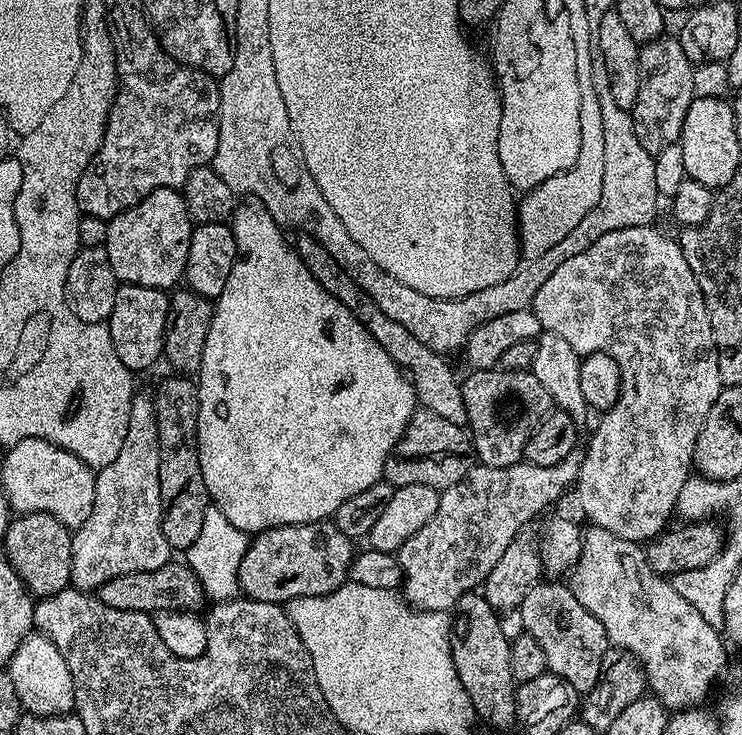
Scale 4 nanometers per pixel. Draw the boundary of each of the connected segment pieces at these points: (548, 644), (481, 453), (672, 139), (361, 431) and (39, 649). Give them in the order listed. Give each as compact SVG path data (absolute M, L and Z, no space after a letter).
M537 582L522 598L518 609L522 614L522 626L526 635L534 638L534 642L538 642L538 646L542 646L542 651L546 654L548 671L554 673L558 678L570 682L570 686L574 686L576 692L583 694L594 686L594 682L598 682L600 671L604 668L604 656L610 650L608 635L606 630L602 630L602 622L598 622L598 618L594 618L594 614L590 614L590 610L586 610L586 606L582 606L582 602L578 602L578 598L574 598L572 589L567 583L548 583L552 584Z
M489 370L487 372L469 371L462 380L462 398L466 402L468 415L467 431L472 437L474 456L480 464L495 468L509 468L512 464L524 460L526 442L530 434L538 426L538 422L553 407L552 399L546 394L542 382L534 378L531 370L526 372L501 372Z
M665 34L640 45L638 98L630 111L634 134L638 134L642 150L653 157L666 150L666 146L674 146L680 142L682 122L686 122L686 110L690 110L690 102L694 98L693 67L675 35Z
M244 198L236 204L230 217L230 227L236 243L236 266L226 278L222 294L217 296L212 310L210 334L206 334L206 346L202 352L202 377L204 384L198 387L198 462L202 466L202 482L206 482L209 501L222 510L238 530L255 534L268 528L281 528L287 524L315 524L329 519L354 494L381 483L386 458L396 451L396 444L402 438L412 415L417 412L416 392L412 382L400 367L392 361L390 354L378 343L342 306L333 300L310 274L307 263L300 257L295 247L288 245L285 229L277 224L275 218L266 210L261 200Z
M30 634L18 646L14 658L6 669L14 682L14 690L18 690L21 709L30 716L62 716L73 711L74 682L70 678L70 670L58 654L58 646L39 634Z

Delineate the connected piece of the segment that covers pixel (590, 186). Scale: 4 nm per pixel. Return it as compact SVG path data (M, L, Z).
M576 160L570 170L546 178L538 188L525 193L518 204L517 229L520 238L521 255L525 259L541 257L557 242L562 242L594 210L602 194L602 172L598 164L579 164Z

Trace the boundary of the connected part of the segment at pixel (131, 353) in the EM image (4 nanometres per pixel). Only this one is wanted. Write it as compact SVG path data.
M121 283L114 294L114 310L110 310L110 318L107 320L108 333L114 342L114 350L118 350L118 358L122 358L122 366L126 366L129 372L139 374L143 368L148 368L157 359L164 355L164 331L168 321L168 297L169 293L162 288L150 286L138 286L137 284Z

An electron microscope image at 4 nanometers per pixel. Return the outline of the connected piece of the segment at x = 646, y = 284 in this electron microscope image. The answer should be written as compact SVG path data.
M634 226L622 230L610 230L610 234L602 234L594 246L582 250L582 254L574 254L574 258L566 258L549 280L538 290L532 303L532 313L538 318L541 329L550 334L558 334L565 342L570 342L574 350L581 354L601 352L610 354L614 362L618 362L622 374L622 386L618 394L618 402L609 412L599 417L600 425L592 432L592 441L588 449L583 449L580 461L580 473L574 485L574 493L580 499L580 508L592 519L591 523L602 530L610 530L618 538L651 542L669 527L668 518L676 512L678 494L693 471L692 455L698 442L698 430L702 430L702 422L706 422L706 414L710 414L710 406L714 406L714 398L718 398L721 390L718 374L718 354L714 334L710 326L710 318L706 310L706 302L702 298L702 290L694 278L694 270L686 266L686 258L682 258L682 250L675 239L672 240L664 232L659 232L656 226Z

